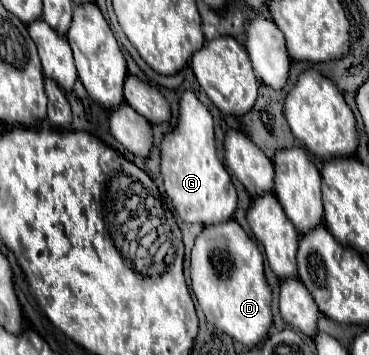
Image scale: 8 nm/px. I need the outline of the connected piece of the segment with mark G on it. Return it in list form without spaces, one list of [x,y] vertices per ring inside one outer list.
[[[184,91],[180,99],[178,127],[162,141],[160,171],[166,195],[170,195],[182,221],[212,225],[232,219],[236,211],[236,189],[232,187],[224,163],[218,159],[212,115],[192,91]]]

